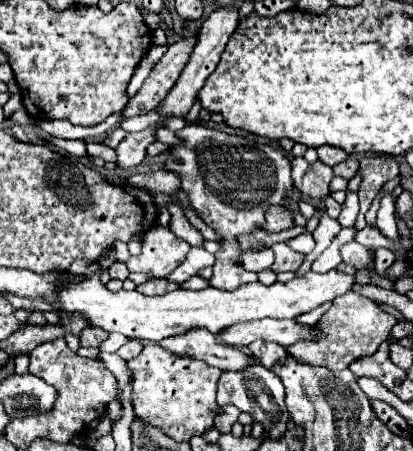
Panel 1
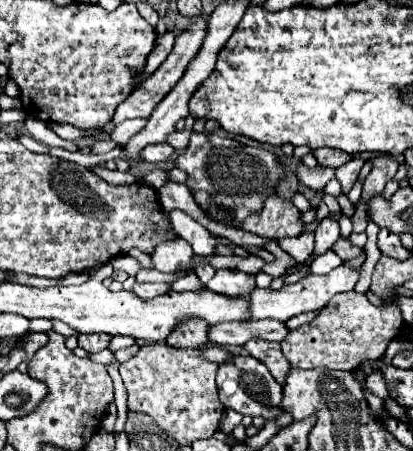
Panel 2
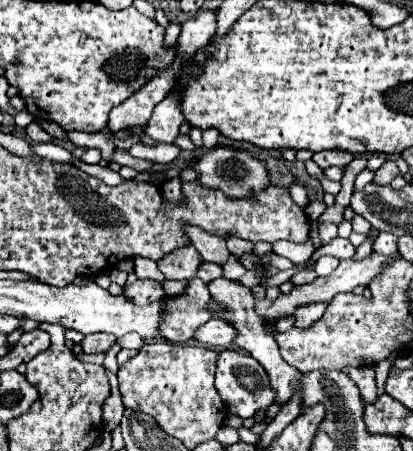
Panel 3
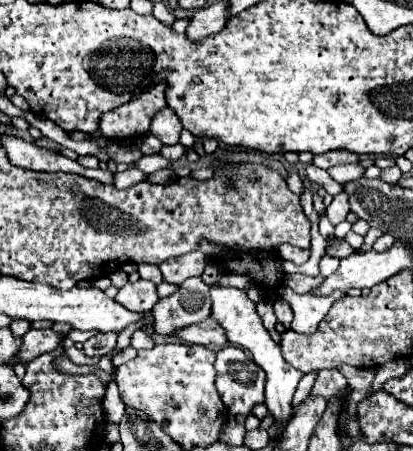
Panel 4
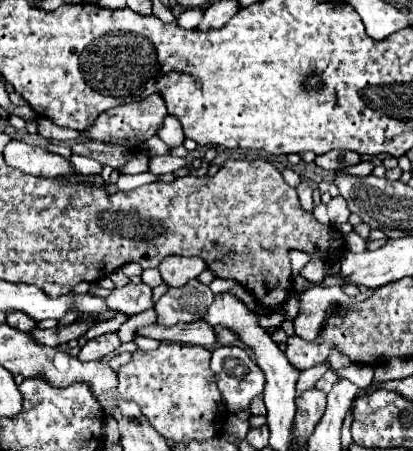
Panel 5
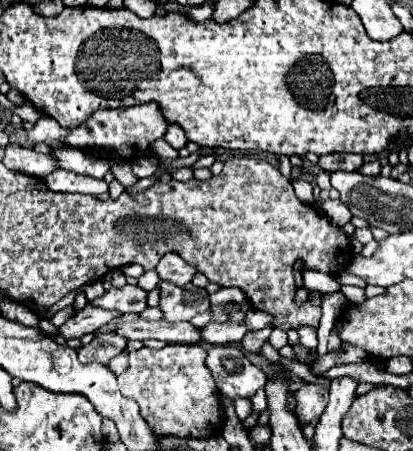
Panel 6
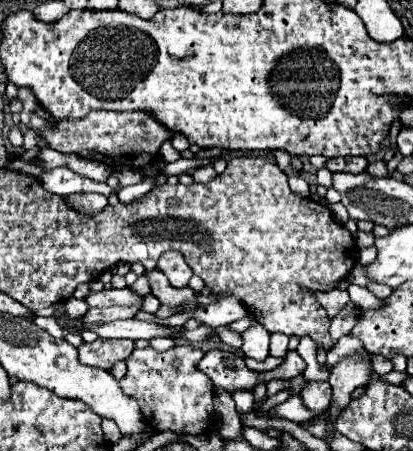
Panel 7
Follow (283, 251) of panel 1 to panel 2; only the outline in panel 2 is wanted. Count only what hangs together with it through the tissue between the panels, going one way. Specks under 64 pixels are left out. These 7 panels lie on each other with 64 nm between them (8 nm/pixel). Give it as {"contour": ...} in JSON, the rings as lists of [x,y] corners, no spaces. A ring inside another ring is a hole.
{"contour":[[[274,240],[266,242],[262,248],[264,248],[264,250],[268,250],[268,252],[272,252],[272,254],[276,256],[276,260],[274,260],[272,264],[264,264],[264,268],[262,268],[262,272],[270,274],[272,278],[278,278],[278,276],[280,276],[280,274],[284,274],[290,266],[294,266],[294,264],[296,264],[296,262],[294,262],[286,252],[282,252],[282,250],[278,248],[278,244],[276,244]]]}

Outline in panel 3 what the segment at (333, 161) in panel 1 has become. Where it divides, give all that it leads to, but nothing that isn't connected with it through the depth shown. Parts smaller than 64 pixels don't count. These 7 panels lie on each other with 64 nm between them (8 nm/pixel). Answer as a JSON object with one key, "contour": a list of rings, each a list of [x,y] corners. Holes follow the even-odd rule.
{"contour":[[[324,150],[324,152],[316,152],[312,160],[320,168],[330,168],[330,166],[348,166],[354,160],[354,156],[344,150]]]}

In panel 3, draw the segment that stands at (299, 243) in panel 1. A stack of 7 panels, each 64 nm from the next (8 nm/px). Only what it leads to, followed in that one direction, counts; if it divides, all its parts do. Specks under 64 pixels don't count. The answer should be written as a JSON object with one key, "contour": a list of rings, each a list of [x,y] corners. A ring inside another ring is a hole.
{"contour":[[[280,240],[280,242],[274,242],[274,244],[272,244],[272,252],[278,254],[278,256],[288,258],[288,260],[294,262],[294,264],[304,264],[304,262],[308,262],[310,256],[314,254],[314,248],[312,248],[312,240],[308,240],[308,242],[304,242],[304,244]]]}

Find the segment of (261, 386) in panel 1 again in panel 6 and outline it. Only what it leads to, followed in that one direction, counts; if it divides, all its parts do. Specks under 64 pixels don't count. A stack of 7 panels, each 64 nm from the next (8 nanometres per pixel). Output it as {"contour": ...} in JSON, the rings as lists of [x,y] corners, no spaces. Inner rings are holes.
{"contour":[[[214,346],[208,352],[206,368],[210,370],[216,388],[228,398],[250,398],[258,388],[266,384],[266,374],[254,366],[240,348]]]}

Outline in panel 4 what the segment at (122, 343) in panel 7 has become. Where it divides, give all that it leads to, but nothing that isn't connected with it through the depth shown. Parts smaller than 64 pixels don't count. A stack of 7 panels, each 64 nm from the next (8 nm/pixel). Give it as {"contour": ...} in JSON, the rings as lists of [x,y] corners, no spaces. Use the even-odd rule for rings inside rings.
{"contour":[[[100,332],[98,336],[84,342],[82,352],[86,356],[104,356],[104,354],[108,354],[108,352],[112,352],[116,348],[116,338],[118,338],[116,332],[104,332],[104,334]]]}

